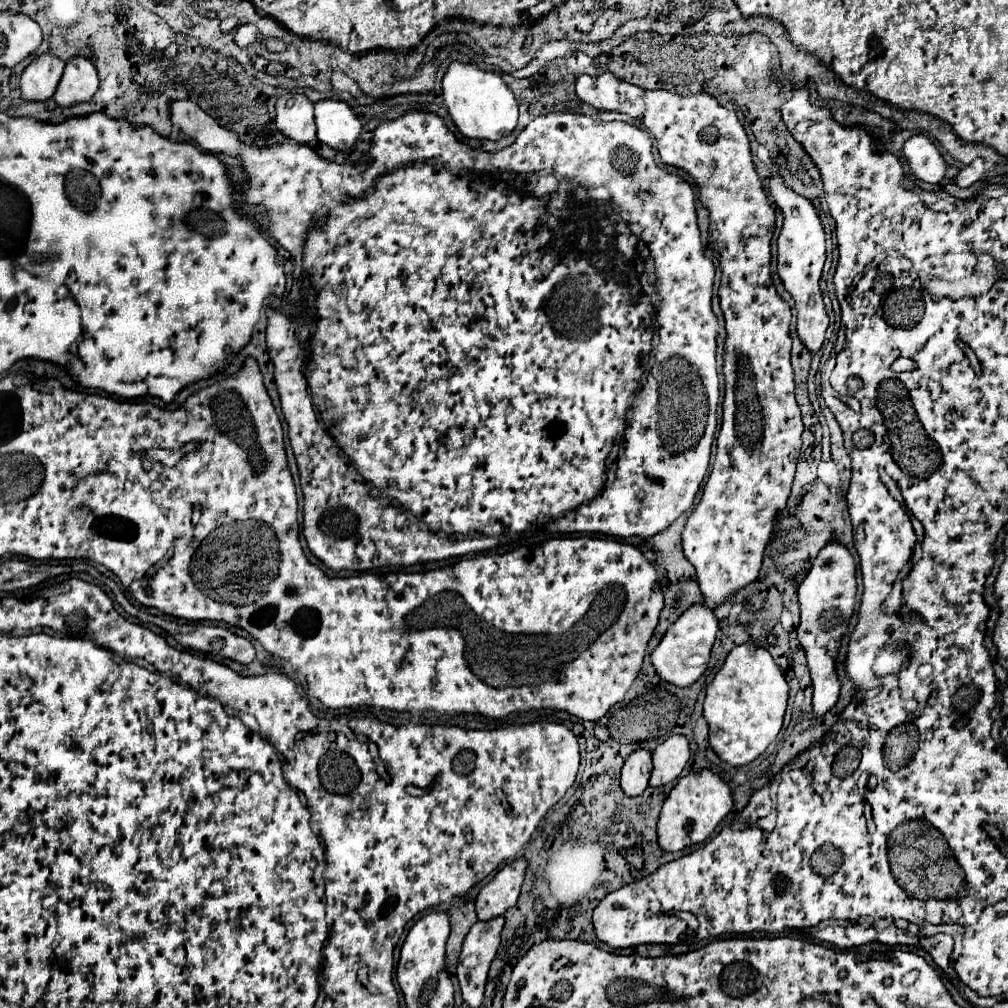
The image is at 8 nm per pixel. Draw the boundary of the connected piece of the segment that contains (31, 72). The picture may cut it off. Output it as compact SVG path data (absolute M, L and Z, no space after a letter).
M51 50L45 54L35 54L31 64L21 74L21 96L25 100L47 100L57 88L65 62L57 58Z

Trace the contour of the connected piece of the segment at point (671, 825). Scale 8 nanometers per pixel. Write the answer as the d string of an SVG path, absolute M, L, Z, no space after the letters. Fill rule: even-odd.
M709 770L701 772L689 772L685 778L679 778L679 782L669 792L667 800L663 802L659 820L657 820L657 842L663 852L679 852L687 846L703 842L717 824L727 816L727 812L733 808L733 798L729 792L729 786Z

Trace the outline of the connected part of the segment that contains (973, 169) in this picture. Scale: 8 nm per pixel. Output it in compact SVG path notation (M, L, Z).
M975 158L969 166L965 166L965 168L957 174L955 184L961 186L961 188L969 188L973 182L981 180L983 172L985 172L985 160L983 160L983 158Z

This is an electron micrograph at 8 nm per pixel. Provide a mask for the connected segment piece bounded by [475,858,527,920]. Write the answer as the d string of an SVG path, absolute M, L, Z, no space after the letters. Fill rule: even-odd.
M517 858L505 864L493 878L487 882L475 898L475 910L479 920L491 920L503 916L505 910L515 906L525 874L525 860Z

